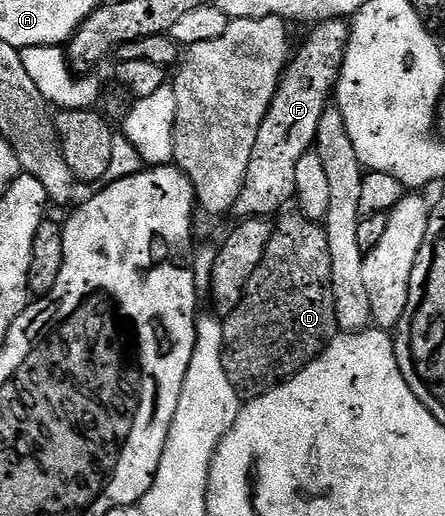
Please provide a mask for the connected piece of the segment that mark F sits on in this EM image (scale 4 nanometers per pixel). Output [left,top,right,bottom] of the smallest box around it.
[233,18,351,217]

